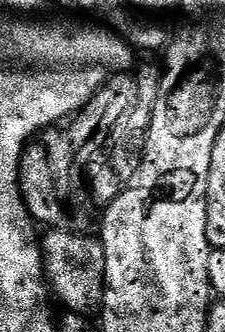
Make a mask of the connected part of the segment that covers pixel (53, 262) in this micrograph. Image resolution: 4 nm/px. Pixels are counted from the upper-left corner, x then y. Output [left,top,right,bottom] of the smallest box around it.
[41,230,105,314]

